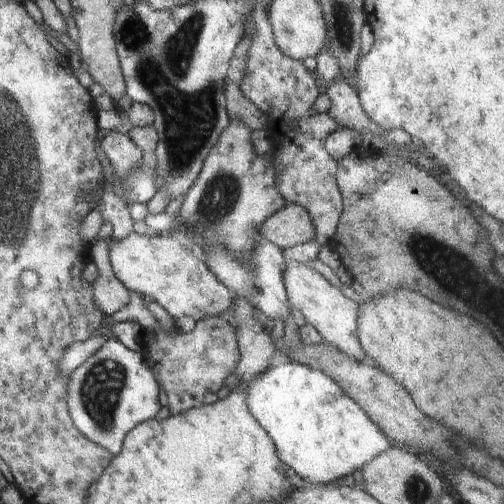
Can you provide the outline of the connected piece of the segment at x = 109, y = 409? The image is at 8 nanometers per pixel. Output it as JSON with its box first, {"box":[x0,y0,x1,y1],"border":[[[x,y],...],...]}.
{"box":[68,337,160,456],"border":[[[110,337],[80,368],[70,374],[68,410],[74,426],[92,442],[107,448],[116,456],[126,434],[138,423],[154,419],[160,408],[159,387],[150,366],[140,352]]]}

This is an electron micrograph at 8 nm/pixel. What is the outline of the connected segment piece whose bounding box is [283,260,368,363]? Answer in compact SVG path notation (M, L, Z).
M287 261L283 270L283 281L289 304L295 308L301 322L314 326L328 346L340 349L358 362L368 361L357 335L357 322L361 313L361 306L358 303L346 297L309 263Z

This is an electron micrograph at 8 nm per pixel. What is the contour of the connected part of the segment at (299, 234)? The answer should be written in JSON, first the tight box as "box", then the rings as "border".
{"box":[259,202,317,248],"border":[[[287,202],[285,207],[261,224],[259,239],[274,243],[278,248],[290,248],[317,240],[316,229],[309,212],[296,203]]]}

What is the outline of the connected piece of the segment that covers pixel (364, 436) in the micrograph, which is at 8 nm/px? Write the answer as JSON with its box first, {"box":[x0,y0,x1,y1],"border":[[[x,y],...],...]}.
{"box":[242,359,392,485],"border":[[[279,359],[272,368],[261,373],[259,377],[253,377],[248,385],[242,386],[250,414],[273,440],[280,460],[310,483],[329,485],[338,478],[355,476],[366,463],[372,462],[392,448],[391,440],[370,420],[364,409],[331,376],[319,370],[294,360]]]}

